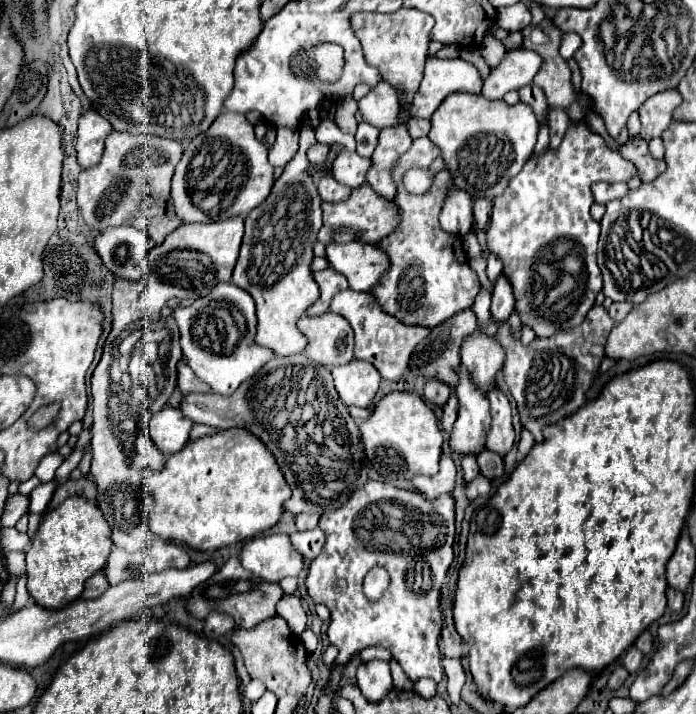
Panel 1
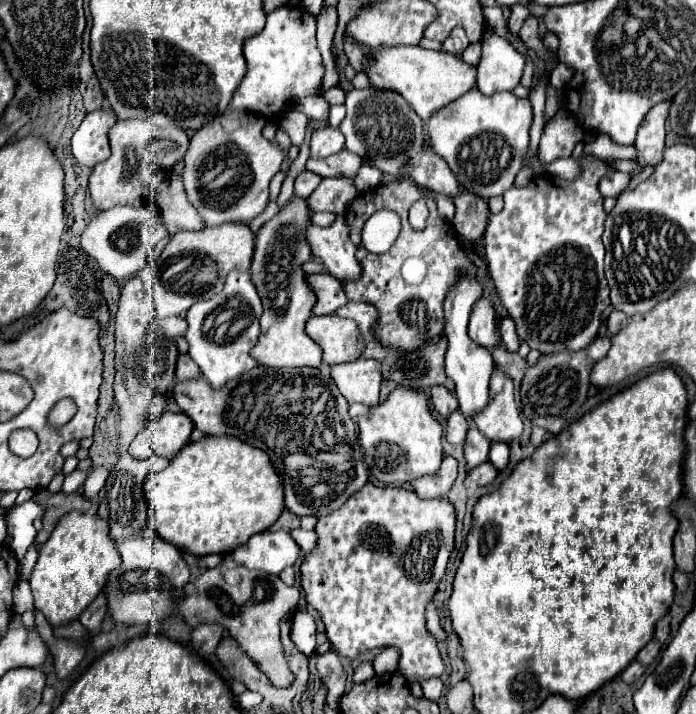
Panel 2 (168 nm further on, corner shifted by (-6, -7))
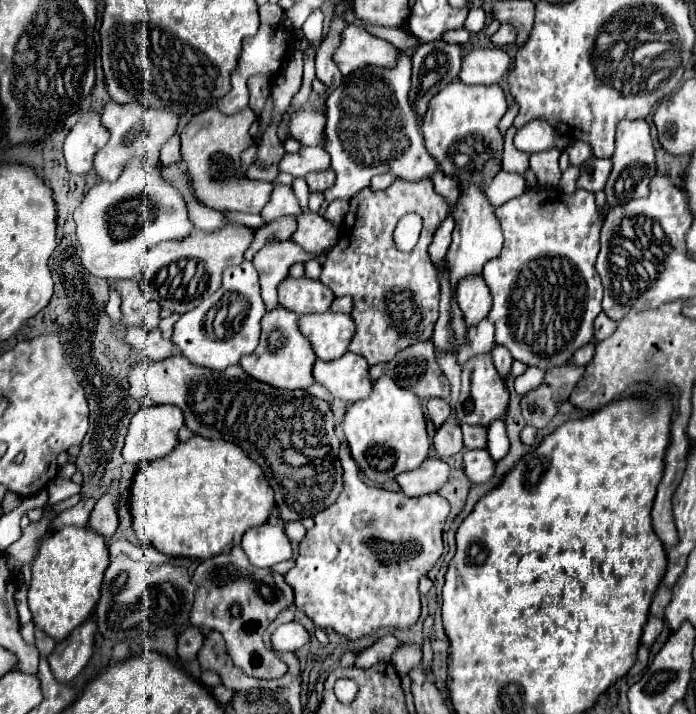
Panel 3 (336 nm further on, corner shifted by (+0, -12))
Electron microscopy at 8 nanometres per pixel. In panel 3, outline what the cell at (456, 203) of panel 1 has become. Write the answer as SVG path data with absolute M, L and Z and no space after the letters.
M406 54L400 56L394 70L382 70L382 68L362 68L354 74L346 76L342 84L328 96L326 100L326 152L332 156L332 170L336 172L336 184L324 192L324 204L320 206L320 212L336 200L336 198L352 198L362 188L370 184L370 178L376 174L392 174L396 178L402 178L406 182L418 182L428 180L438 172L438 162L434 156L426 152L420 120L414 116L414 108L410 108L410 72L412 64Z

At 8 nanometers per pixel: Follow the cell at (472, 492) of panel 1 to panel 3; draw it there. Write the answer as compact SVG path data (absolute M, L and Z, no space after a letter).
M466 450L464 452L464 472L472 484L488 482L494 474L494 462L488 450Z

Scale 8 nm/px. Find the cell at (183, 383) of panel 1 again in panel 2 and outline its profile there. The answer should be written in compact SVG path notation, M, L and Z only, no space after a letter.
M178 353L176 379L194 379L198 375L200 375L200 371L198 371L196 363L190 359L190 355L188 353Z

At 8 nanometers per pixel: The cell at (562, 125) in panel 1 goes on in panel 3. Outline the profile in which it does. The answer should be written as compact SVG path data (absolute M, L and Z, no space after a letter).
M550 148L546 152L534 152L532 154L532 168L538 176L538 184L542 188L554 190L558 186L560 180L560 168L558 168L558 158L560 158L562 150L558 148Z

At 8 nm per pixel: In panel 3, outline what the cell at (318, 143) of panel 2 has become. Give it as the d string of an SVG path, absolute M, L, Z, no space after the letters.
M300 110L292 114L290 120L290 136L296 138L302 146L326 146L326 120L324 114L316 114L312 110Z

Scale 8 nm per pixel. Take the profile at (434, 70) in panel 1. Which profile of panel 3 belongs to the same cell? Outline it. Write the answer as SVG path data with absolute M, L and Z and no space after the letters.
M346 26L342 34L342 44L334 54L334 60L344 76L358 68L376 66L376 68L394 68L398 64L400 50L394 48L390 42L364 32L358 26Z

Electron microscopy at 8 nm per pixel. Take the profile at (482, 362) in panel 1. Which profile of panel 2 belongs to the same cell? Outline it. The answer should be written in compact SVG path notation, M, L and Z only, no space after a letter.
M488 297L478 299L476 305L472 307L468 335L474 343L480 343L482 347L488 347L488 349L496 349L500 345L498 321L496 321L496 313Z

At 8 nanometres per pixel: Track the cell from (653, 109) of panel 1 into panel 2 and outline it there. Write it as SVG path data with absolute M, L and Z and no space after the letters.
M668 101L658 103L648 111L636 133L636 163L640 167L656 167L664 153L664 135L666 135L666 117Z

